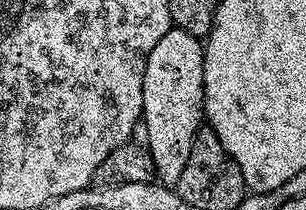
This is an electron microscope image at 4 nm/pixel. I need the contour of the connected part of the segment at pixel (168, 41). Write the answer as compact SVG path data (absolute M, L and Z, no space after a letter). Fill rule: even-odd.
M173 36L159 40L159 44L151 48L147 68L143 72L141 113L147 128L144 141L151 152L156 181L174 188L179 184L179 176L183 176L187 156L191 156L191 144L195 144L195 136L202 129L205 109L205 47L201 44L189 45L193 46L177 46Z

